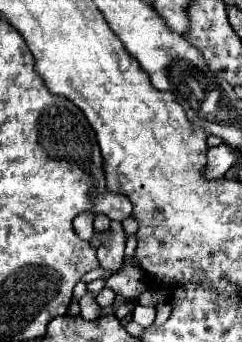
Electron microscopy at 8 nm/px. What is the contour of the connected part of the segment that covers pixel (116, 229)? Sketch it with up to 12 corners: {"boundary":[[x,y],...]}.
{"boundary":[[111,223],[113,239],[97,249],[99,265],[115,273],[123,263],[125,233]]}

